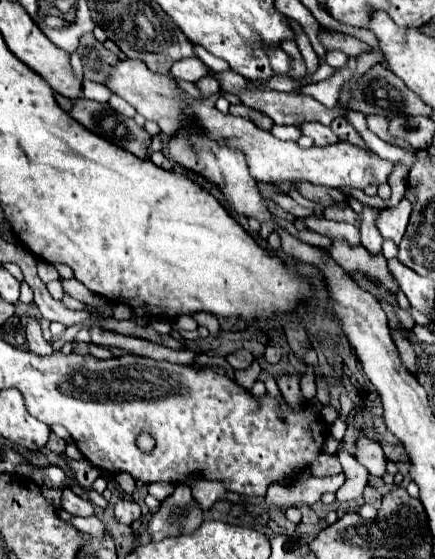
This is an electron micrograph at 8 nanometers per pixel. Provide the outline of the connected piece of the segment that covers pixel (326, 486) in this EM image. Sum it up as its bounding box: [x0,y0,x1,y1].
[265,474,345,508]

